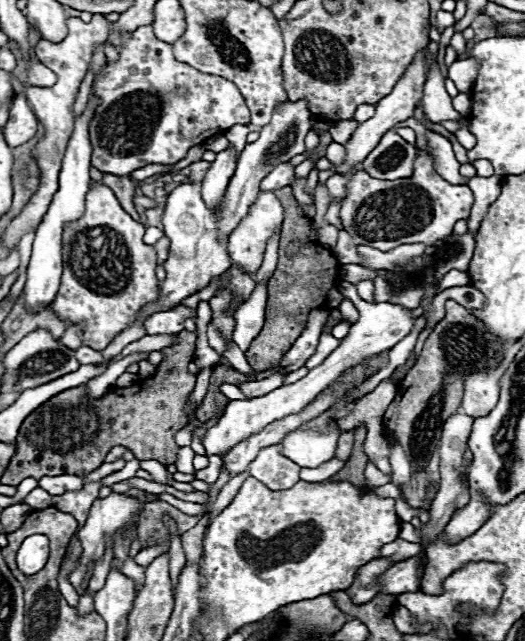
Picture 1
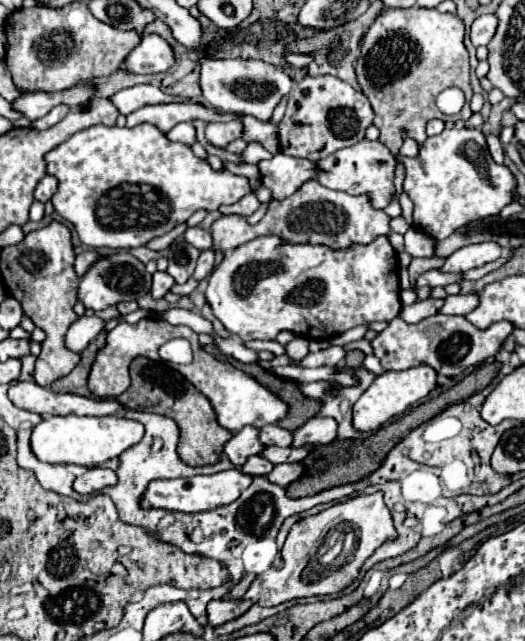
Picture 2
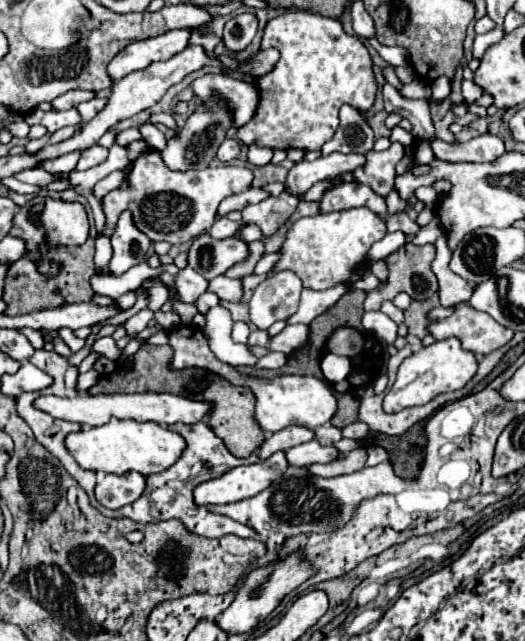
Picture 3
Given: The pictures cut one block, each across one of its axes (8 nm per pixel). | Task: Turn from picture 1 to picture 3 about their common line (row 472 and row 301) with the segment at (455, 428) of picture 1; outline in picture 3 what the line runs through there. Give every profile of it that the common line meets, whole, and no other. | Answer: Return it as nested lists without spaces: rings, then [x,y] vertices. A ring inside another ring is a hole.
[[[440,236],[434,242],[434,246],[436,246],[436,258],[432,262],[432,270],[434,270],[438,284],[440,284],[440,304],[442,306],[456,306],[460,302],[468,302],[476,284],[450,272],[448,262],[452,258],[452,250],[448,248],[446,236]]]

